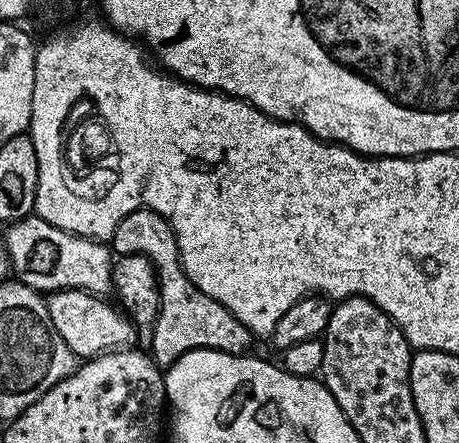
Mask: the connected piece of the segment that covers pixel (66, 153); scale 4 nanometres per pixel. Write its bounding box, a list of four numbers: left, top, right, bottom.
[58,91,121,202]

